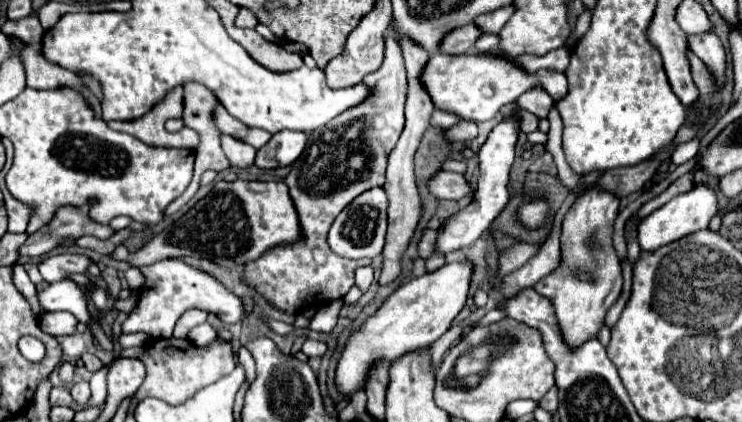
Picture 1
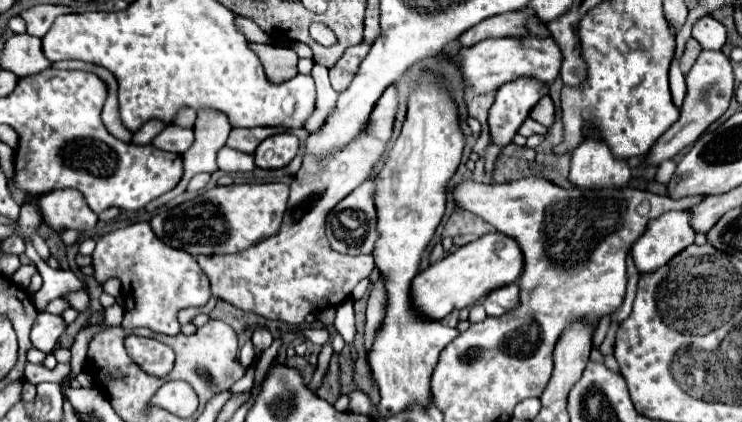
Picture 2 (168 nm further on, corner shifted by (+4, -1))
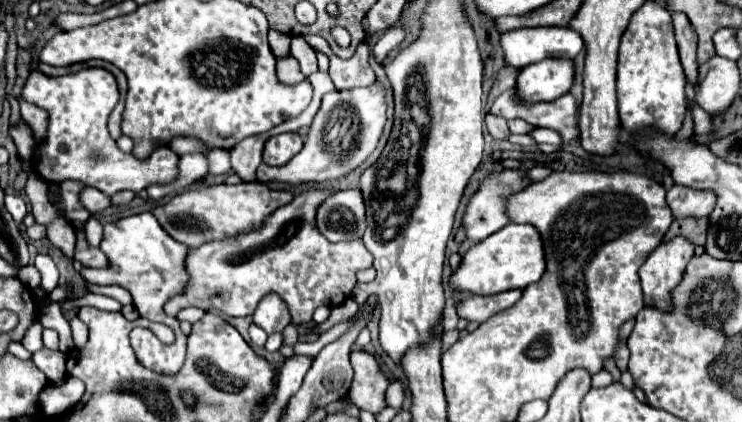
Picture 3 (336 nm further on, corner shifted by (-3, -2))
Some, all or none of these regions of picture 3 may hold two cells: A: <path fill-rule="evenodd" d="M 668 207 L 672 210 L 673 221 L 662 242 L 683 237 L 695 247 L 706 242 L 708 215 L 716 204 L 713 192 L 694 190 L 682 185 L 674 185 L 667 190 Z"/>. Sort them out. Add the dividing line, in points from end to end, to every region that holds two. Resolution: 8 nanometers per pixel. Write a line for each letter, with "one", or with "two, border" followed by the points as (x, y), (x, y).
A: two, border (707, 217), (686, 217), (673, 221)

